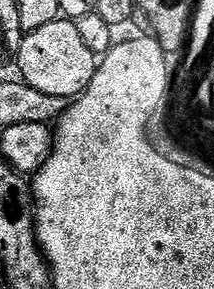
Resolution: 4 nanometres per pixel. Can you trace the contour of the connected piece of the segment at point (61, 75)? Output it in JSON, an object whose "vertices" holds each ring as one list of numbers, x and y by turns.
{"vertices":[[65,17,53,19,48,25,35,31,25,32,22,43,16,49,18,55,18,71,21,82,28,84,40,93,48,93,48,97,60,97,73,101,83,95,92,85,92,77,98,72,99,56,84,45,80,37,77,22]]}

